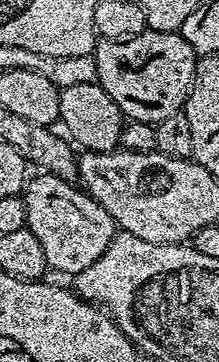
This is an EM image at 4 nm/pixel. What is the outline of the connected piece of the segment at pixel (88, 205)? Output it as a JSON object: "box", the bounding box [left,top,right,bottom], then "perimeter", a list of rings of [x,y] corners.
{"box":[22,171,118,275],"perimeter":[[[43,171],[35,174],[37,177],[27,182],[22,190],[22,196],[26,203],[26,228],[34,231],[38,238],[38,243],[42,243],[42,255],[46,255],[46,263],[49,270],[57,269],[60,273],[75,275],[90,267],[94,259],[110,247],[112,238],[118,232],[118,226],[114,218],[106,211],[106,207],[98,204],[89,193],[84,192],[83,188],[77,187],[71,181],[63,181],[55,177],[53,173]]]}

